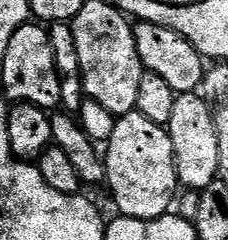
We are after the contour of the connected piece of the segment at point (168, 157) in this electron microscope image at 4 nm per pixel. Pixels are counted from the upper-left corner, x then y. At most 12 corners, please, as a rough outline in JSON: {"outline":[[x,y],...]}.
{"outline":[[137,110],[105,144],[129,219],[160,219],[181,184],[166,127]]}

